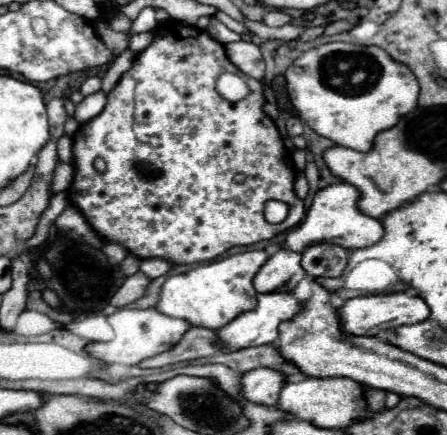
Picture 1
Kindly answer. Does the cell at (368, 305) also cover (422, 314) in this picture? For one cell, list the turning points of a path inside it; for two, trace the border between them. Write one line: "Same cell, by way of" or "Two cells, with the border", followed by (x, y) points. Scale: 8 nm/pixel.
Same cell, by way of (409, 309)

